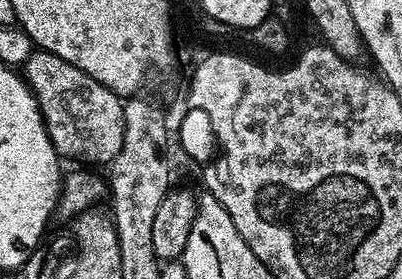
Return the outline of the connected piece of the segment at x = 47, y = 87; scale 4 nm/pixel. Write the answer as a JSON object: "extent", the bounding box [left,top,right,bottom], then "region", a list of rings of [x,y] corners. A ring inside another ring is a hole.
{"extent":[24,49,124,165],"region":[[[35,49],[24,64],[24,78],[40,105],[48,137],[63,160],[75,159],[78,165],[110,165],[124,138],[123,100],[112,89],[88,77],[84,69],[68,65],[56,53]]]}

